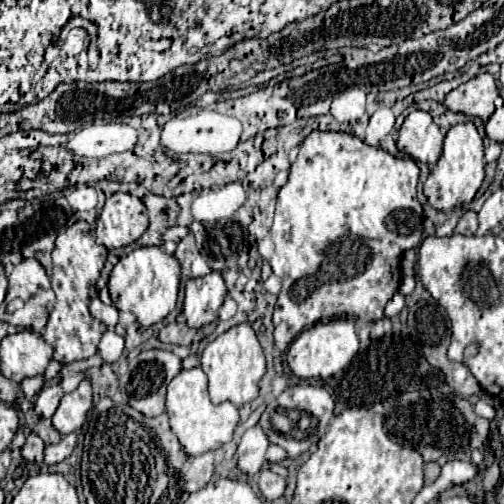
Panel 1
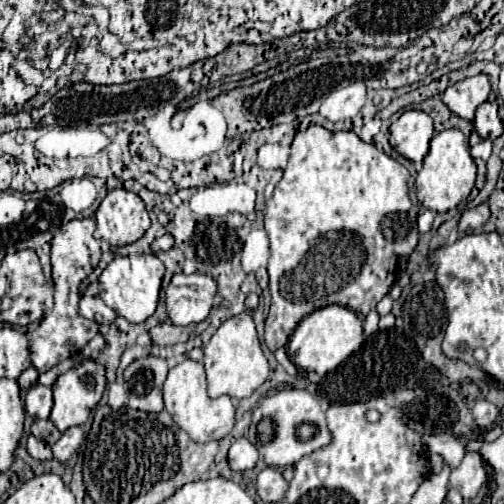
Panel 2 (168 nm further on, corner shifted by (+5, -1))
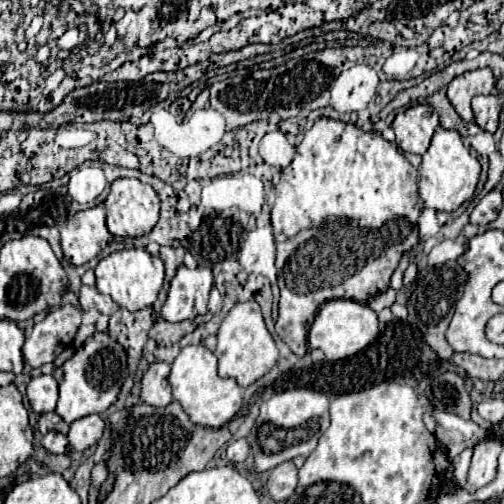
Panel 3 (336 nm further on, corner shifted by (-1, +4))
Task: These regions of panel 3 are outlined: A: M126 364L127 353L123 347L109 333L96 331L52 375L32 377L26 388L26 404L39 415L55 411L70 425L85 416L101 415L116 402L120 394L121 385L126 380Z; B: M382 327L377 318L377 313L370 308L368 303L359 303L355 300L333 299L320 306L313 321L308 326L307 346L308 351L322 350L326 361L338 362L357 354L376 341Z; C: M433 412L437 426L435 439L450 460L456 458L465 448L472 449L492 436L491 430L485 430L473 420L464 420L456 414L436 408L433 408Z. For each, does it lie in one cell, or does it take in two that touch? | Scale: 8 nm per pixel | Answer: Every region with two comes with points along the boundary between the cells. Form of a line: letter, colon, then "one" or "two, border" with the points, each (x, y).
A: two, border (52, 375), (57, 384), (57, 401), (54, 410)
B: one
C: one

